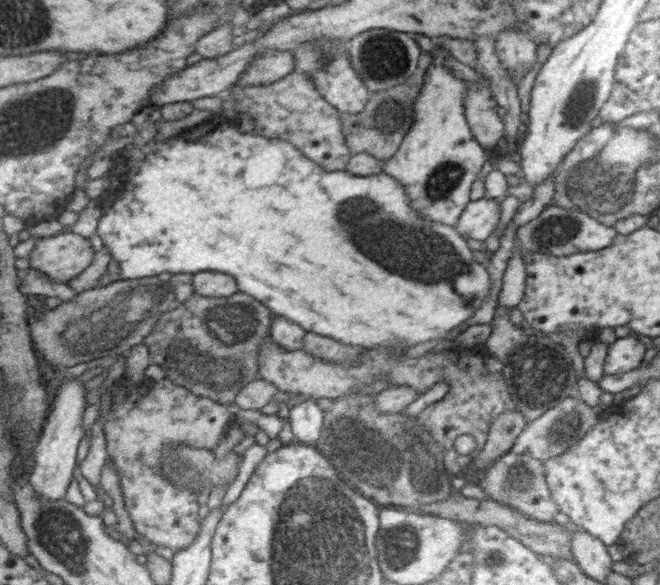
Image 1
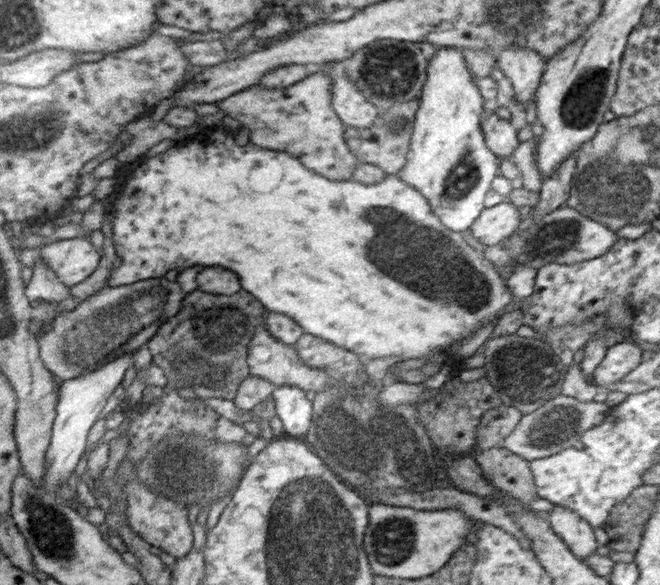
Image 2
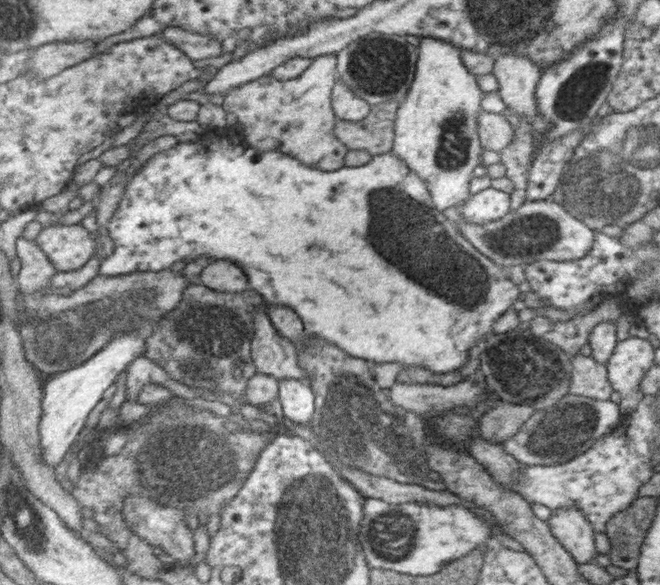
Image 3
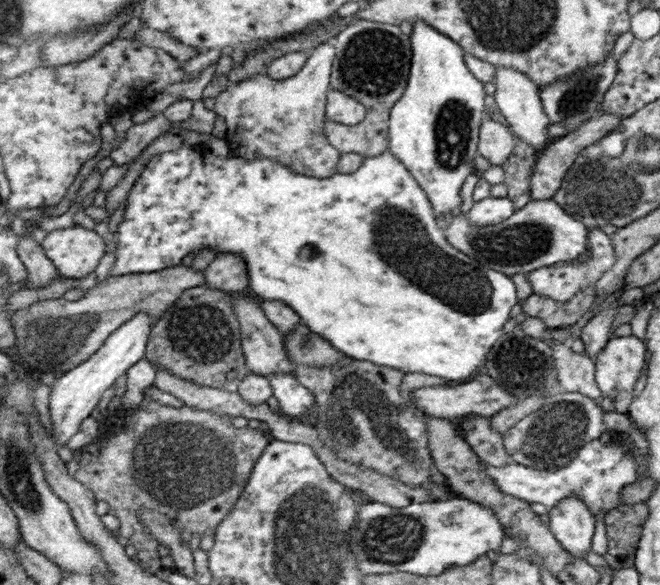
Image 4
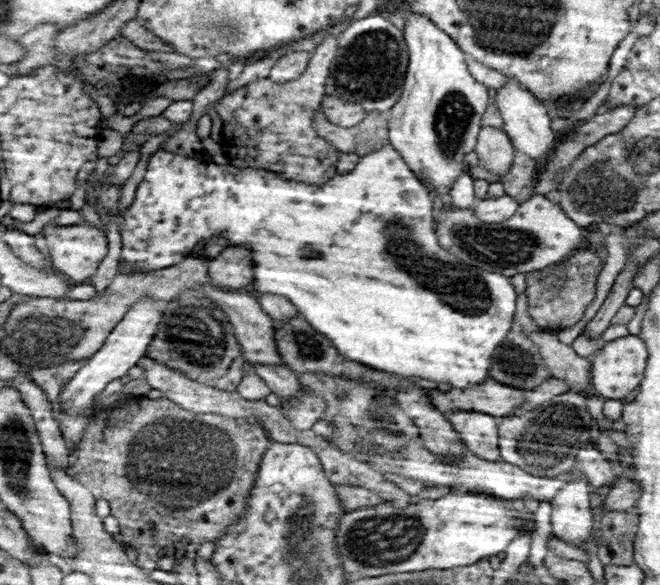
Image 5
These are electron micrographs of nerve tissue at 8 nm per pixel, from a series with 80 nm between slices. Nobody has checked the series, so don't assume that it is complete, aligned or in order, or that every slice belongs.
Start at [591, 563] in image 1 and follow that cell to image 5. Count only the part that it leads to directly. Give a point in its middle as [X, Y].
[570, 509]

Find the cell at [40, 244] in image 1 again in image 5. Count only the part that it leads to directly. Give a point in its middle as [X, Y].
[77, 250]

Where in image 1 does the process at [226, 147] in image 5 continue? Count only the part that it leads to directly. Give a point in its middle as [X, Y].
[291, 109]

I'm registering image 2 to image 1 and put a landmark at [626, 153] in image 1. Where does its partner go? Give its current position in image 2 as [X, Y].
[635, 152]

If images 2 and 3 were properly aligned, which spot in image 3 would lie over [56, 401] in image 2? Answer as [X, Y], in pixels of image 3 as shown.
[43, 397]

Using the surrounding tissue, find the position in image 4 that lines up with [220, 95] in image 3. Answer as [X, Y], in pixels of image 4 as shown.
[213, 95]

